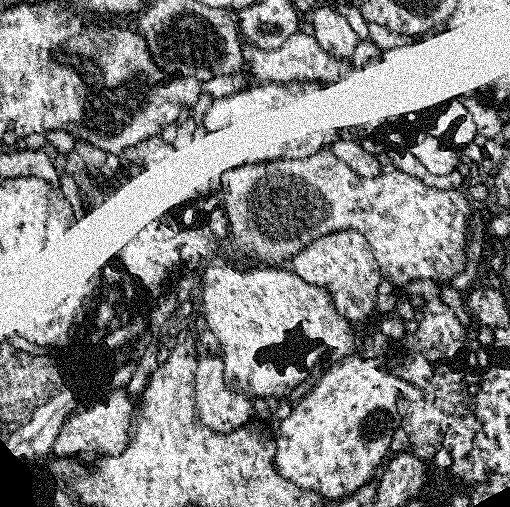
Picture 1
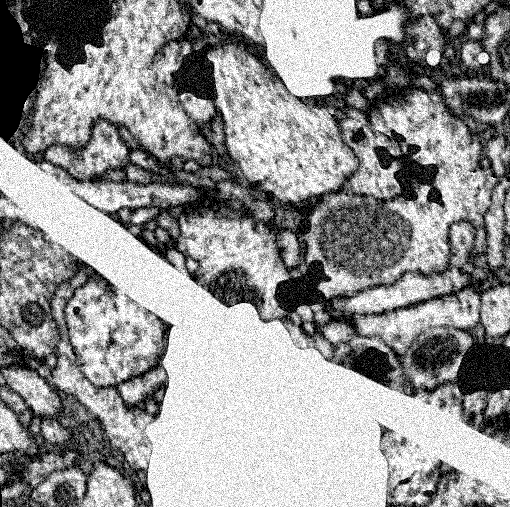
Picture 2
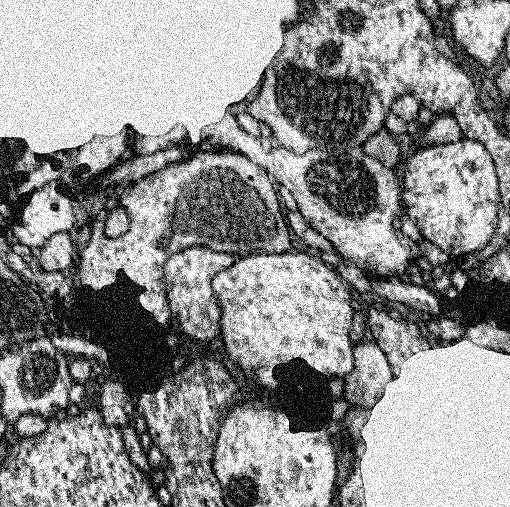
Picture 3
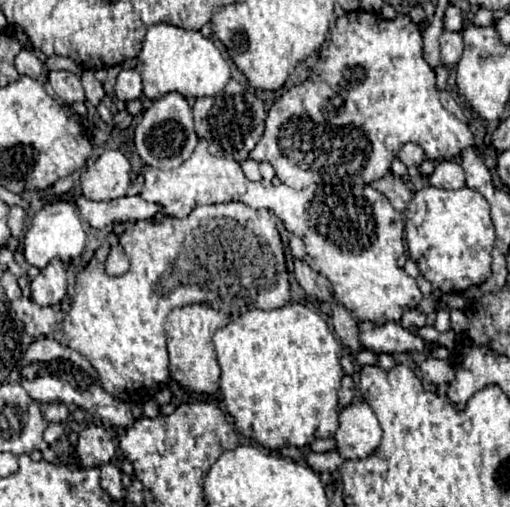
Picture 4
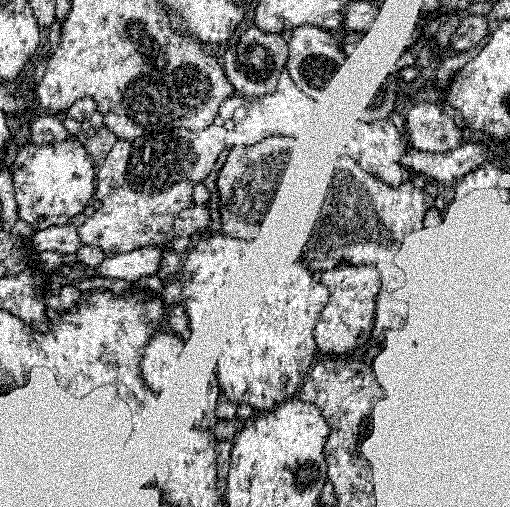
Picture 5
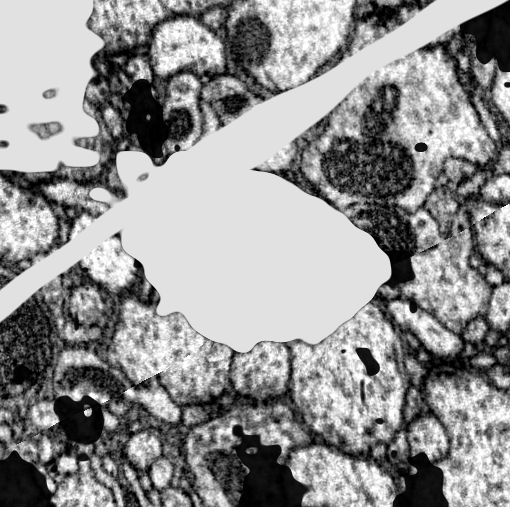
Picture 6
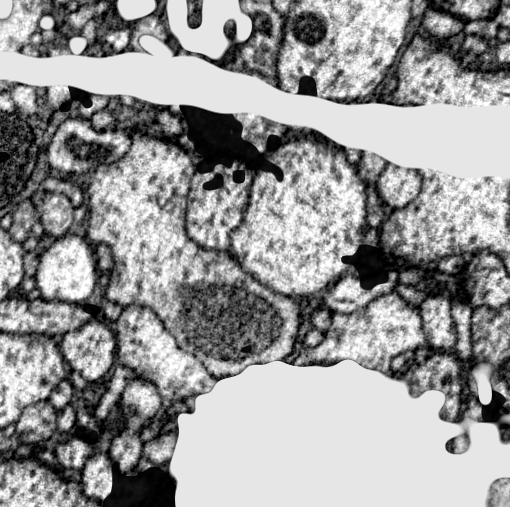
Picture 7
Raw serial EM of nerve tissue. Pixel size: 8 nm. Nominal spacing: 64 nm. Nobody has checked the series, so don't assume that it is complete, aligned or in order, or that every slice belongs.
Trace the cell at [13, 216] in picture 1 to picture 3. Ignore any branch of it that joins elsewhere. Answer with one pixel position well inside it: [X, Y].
[452, 192]

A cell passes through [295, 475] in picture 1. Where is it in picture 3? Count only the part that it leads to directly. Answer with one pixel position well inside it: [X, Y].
[278, 476]

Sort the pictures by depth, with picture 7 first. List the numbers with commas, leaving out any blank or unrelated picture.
7, 6, 5, 4, 3, 2, 1

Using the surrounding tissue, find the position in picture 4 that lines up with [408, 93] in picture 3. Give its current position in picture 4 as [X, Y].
[411, 141]

